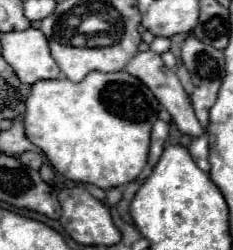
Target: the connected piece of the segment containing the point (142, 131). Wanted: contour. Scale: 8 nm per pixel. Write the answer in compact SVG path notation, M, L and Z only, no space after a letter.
M93 70L79 84L73 84L67 78L35 82L27 96L27 106L23 114L25 136L45 152L51 166L67 180L89 182L93 186L109 190L113 186L133 182L145 168L149 154L149 136L157 120L157 112L157 98L139 78L127 74L125 70L111 74Z

